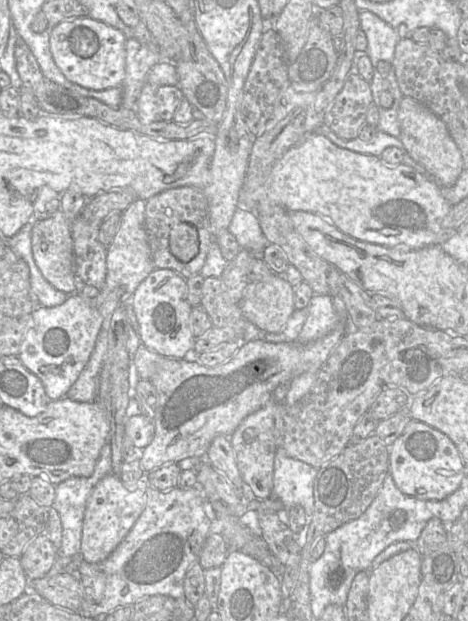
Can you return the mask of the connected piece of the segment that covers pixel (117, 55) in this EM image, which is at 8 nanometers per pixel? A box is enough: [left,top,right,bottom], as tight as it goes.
[50,17,126,90]

